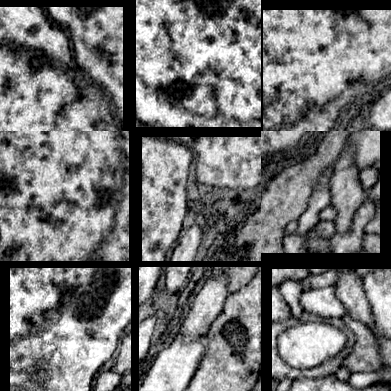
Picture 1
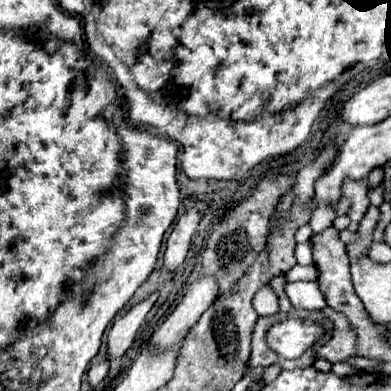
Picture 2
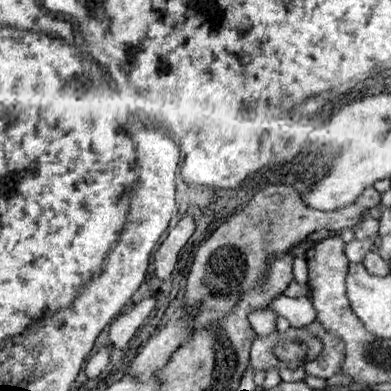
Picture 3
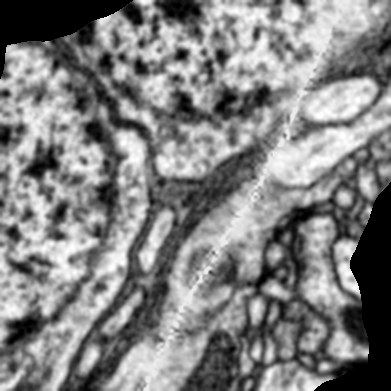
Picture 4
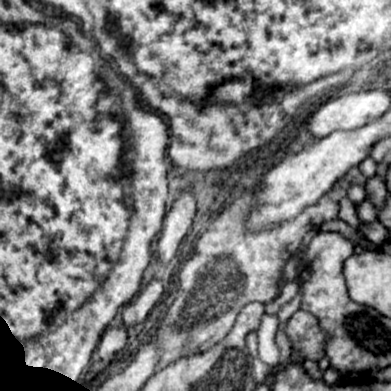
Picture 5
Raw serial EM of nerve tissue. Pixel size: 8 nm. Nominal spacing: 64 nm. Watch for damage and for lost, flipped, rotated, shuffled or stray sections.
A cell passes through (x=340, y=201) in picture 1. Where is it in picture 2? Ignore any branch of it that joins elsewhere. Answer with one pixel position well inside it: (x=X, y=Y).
(x=354, y=191)

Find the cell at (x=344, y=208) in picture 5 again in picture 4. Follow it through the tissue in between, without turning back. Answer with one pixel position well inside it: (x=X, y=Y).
(x=345, y=198)

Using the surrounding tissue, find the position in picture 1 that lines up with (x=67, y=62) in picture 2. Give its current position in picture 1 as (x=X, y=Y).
(x=56, y=72)

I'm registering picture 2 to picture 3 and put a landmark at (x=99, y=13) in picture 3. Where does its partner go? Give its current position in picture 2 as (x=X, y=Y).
(x=106, y=7)

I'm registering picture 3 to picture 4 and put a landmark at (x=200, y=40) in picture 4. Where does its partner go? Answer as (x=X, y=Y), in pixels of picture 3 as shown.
(x=222, y=43)

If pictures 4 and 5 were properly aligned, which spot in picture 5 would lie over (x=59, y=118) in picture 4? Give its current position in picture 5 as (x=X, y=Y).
(x=77, y=105)

